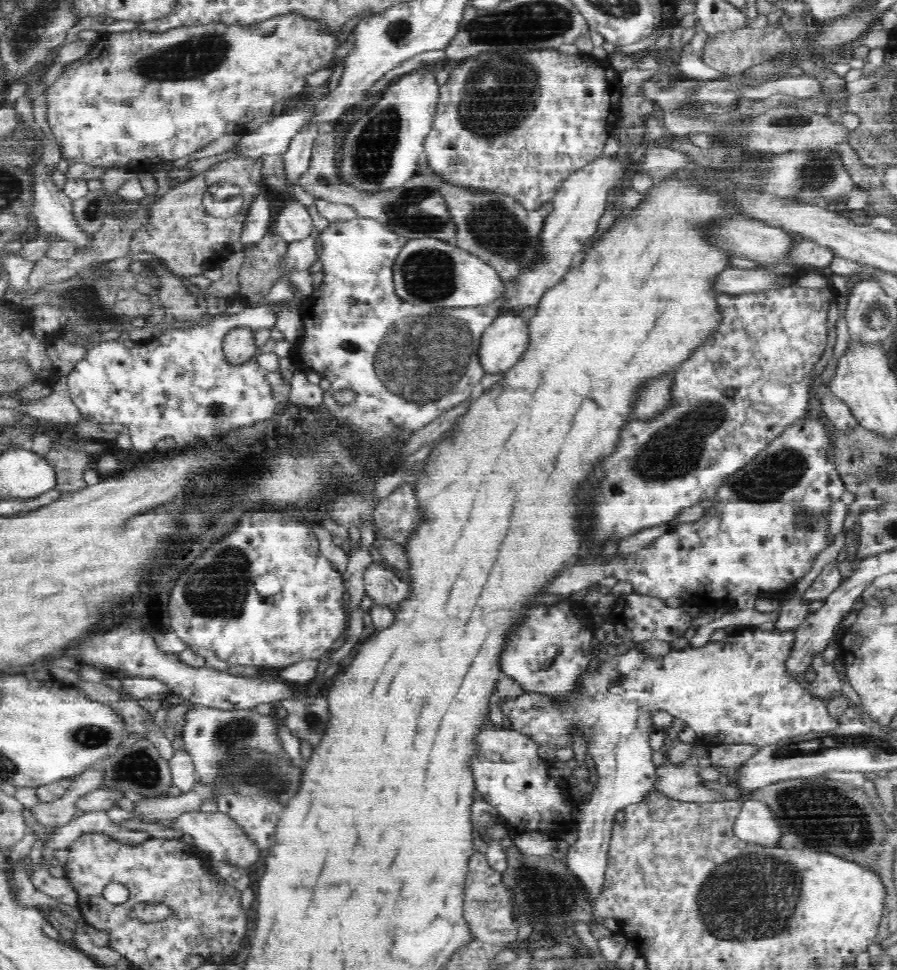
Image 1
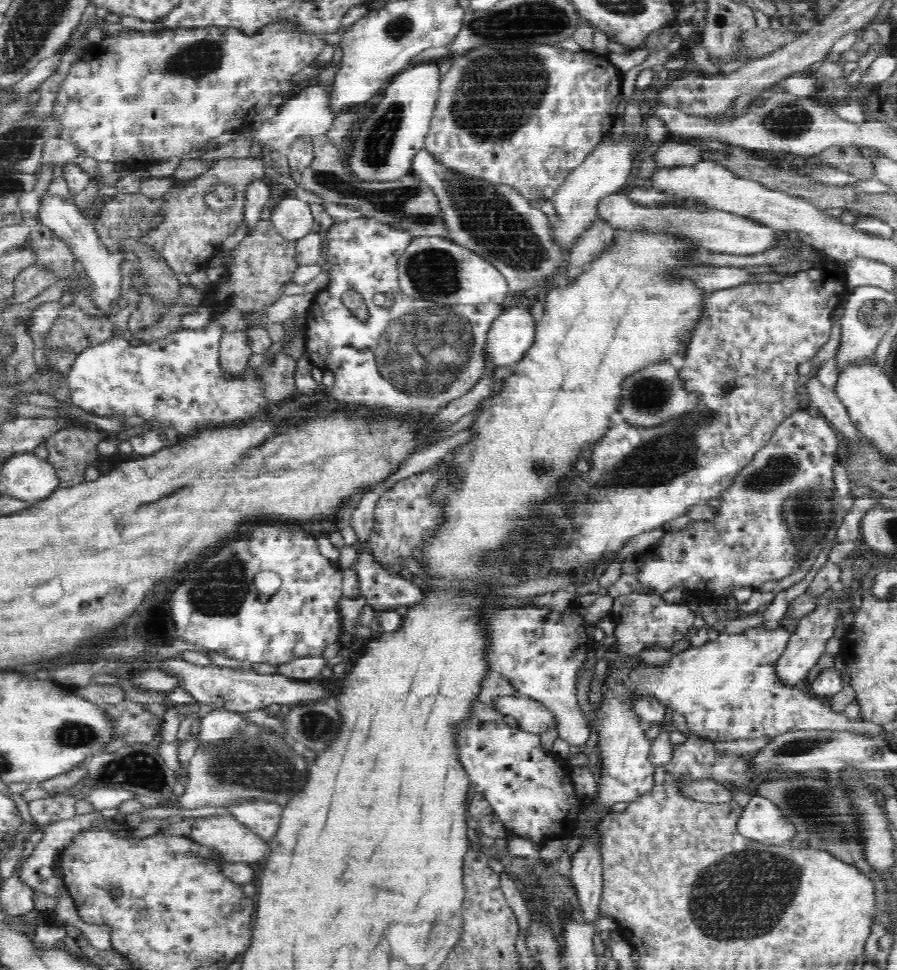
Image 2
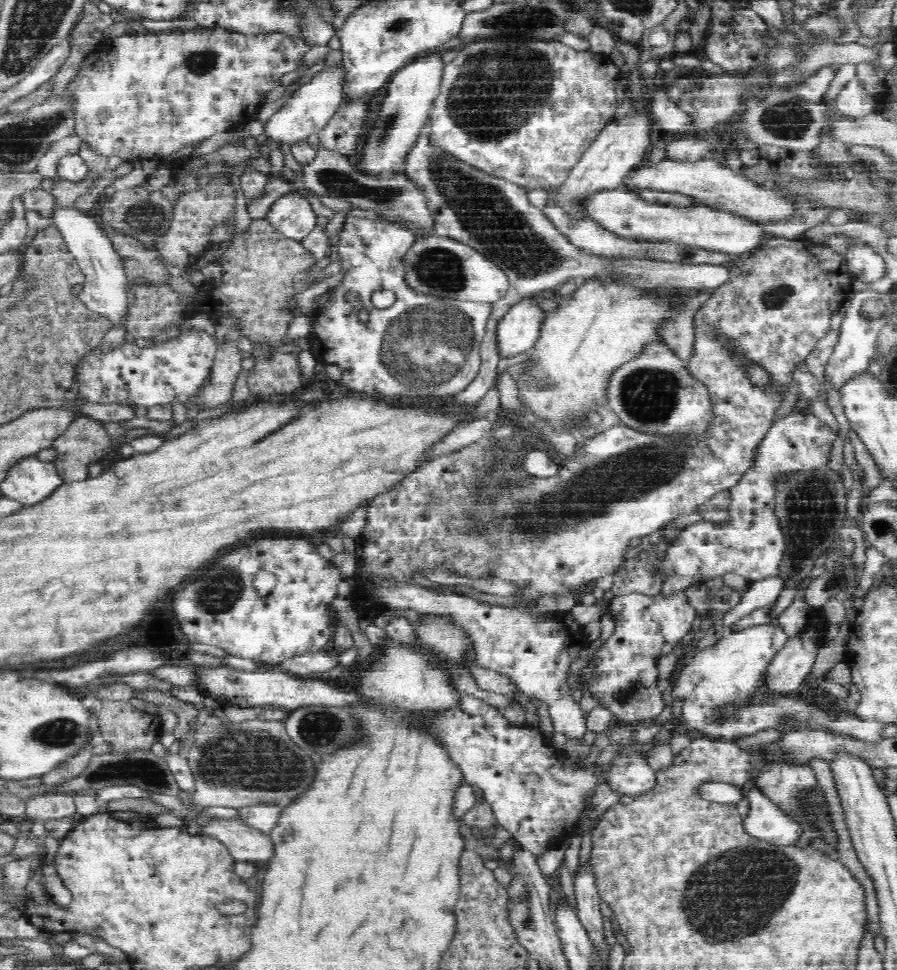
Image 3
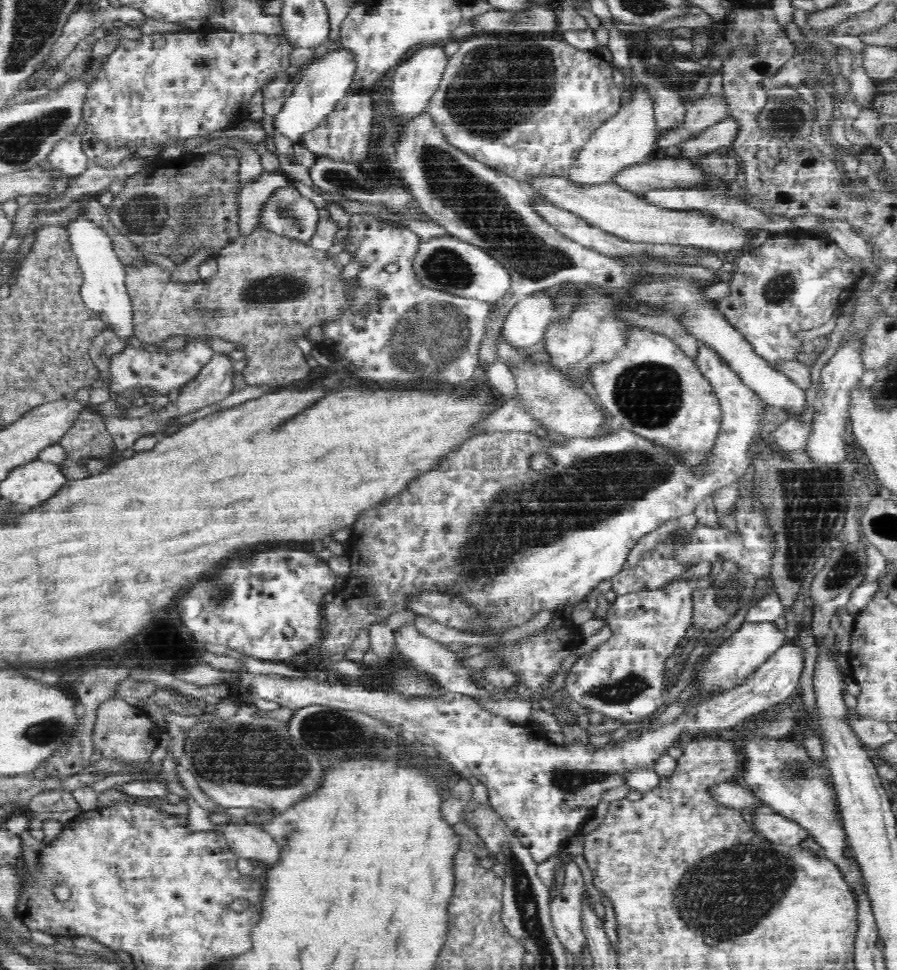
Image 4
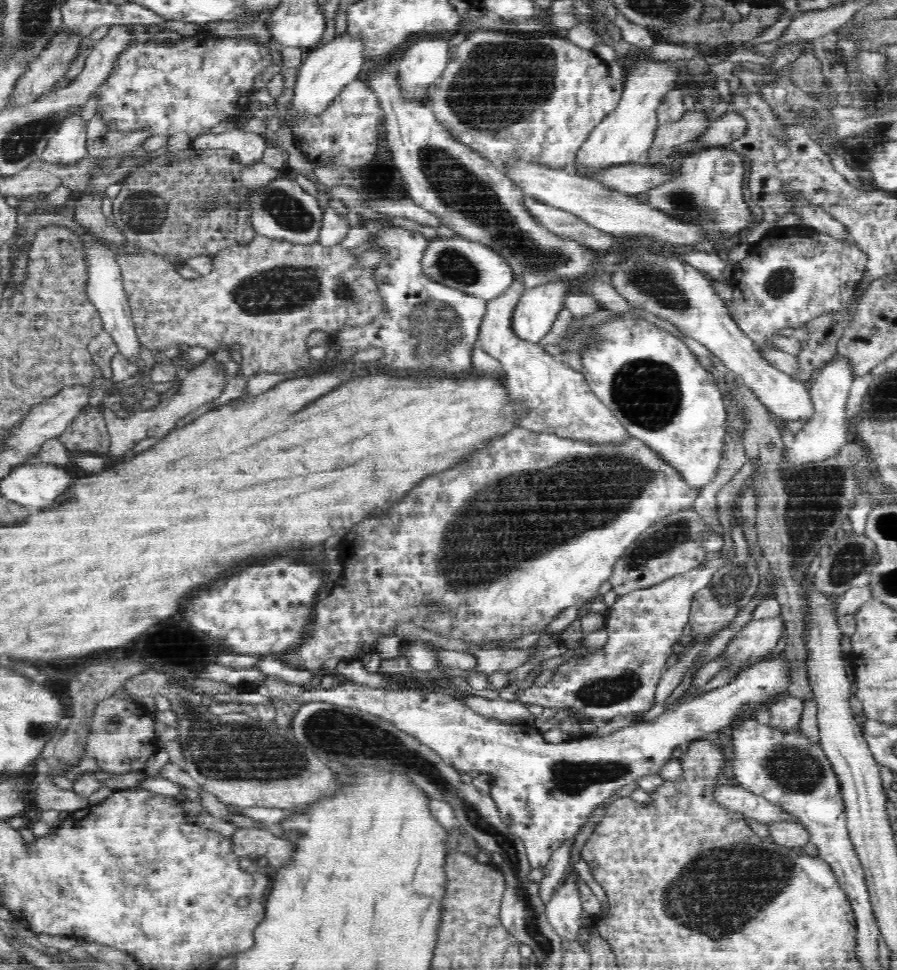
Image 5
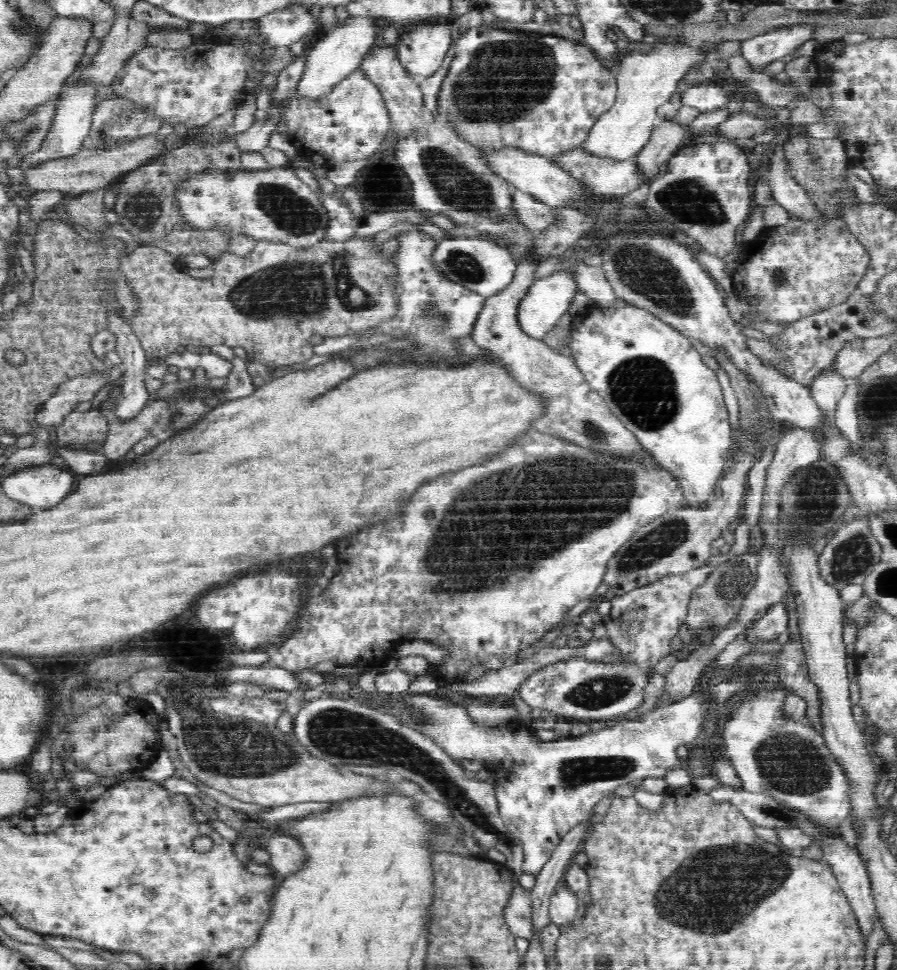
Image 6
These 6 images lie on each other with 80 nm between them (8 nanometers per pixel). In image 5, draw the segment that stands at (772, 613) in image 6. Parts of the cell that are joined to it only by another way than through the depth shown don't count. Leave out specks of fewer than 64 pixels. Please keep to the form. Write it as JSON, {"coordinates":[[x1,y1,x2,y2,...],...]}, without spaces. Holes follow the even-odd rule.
{"coordinates":[[781,614,760,620,752,619,730,642,724,653,731,658,732,665,743,661,747,666,748,659,762,657,776,646,784,627]]}

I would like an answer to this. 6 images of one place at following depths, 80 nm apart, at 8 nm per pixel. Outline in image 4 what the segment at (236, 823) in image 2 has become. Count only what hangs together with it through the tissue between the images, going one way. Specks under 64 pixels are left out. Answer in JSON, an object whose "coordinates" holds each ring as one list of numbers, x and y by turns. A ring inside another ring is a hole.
{"coordinates":[[224,824,216,832,226,837,228,846,239,857,276,866,286,848,256,824]]}

